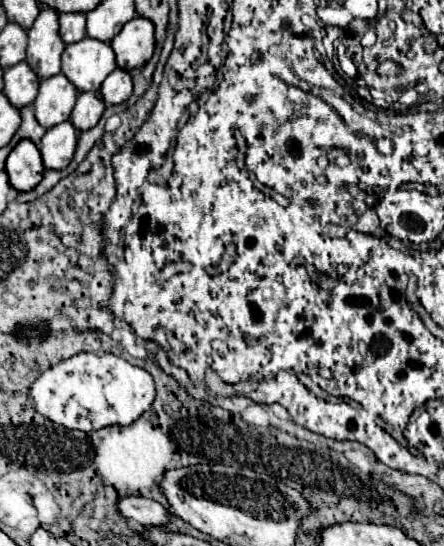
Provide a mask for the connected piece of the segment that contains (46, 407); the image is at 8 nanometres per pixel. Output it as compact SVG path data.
M77 354L43 372L31 388L35 408L53 422L73 430L99 430L135 422L153 402L153 376L115 354Z

